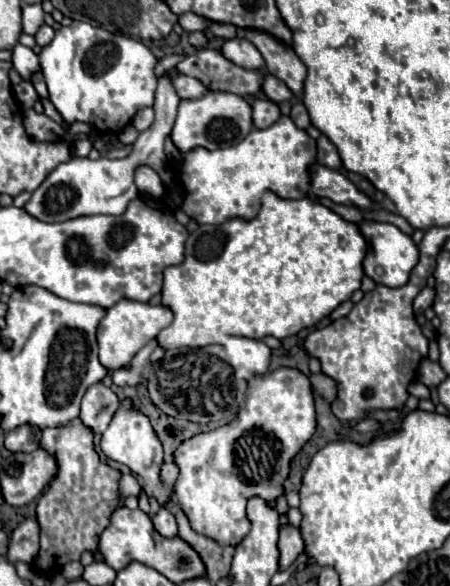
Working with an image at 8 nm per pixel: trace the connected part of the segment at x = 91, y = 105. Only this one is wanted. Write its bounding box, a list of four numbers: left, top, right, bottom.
[39,22,157,134]

